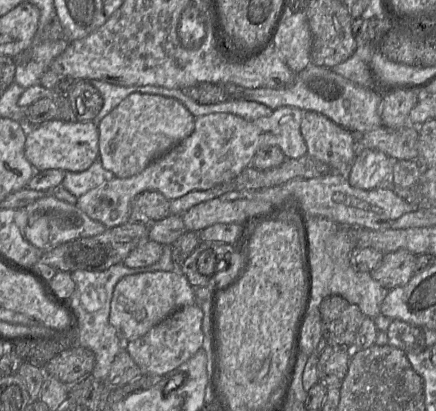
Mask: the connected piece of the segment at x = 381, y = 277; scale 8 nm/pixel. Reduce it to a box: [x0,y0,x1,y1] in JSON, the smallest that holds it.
[370,250,417,290]

